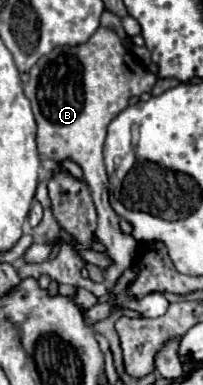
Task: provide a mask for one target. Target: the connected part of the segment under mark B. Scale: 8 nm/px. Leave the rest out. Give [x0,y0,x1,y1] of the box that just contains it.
[24,28,156,284]

